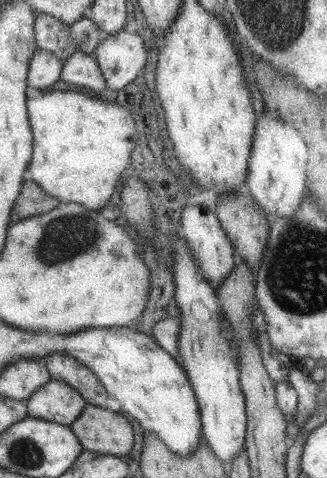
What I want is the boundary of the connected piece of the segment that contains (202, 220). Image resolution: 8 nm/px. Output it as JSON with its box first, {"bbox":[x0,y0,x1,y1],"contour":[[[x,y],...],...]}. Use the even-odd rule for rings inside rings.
{"bbox":[179,205,236,290],"contour":[[[185,205],[181,211],[179,226],[183,239],[186,240],[192,251],[195,263],[200,267],[203,279],[207,280],[216,290],[222,280],[226,278],[226,273],[230,272],[234,266],[233,256],[236,254],[226,233],[222,230],[218,217],[214,216],[214,213],[206,206]]]}

